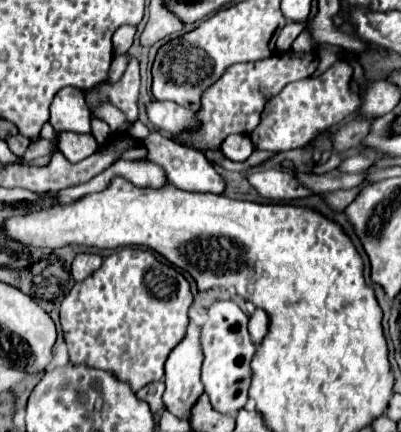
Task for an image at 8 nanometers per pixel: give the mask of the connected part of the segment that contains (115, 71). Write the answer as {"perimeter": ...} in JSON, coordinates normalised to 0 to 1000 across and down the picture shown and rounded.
{"perimeter":[[[289,125],[279,139],[279,157],[274,157],[274,190],[294,190],[299,176],[309,171],[319,153],[319,130],[314,125]]]}

